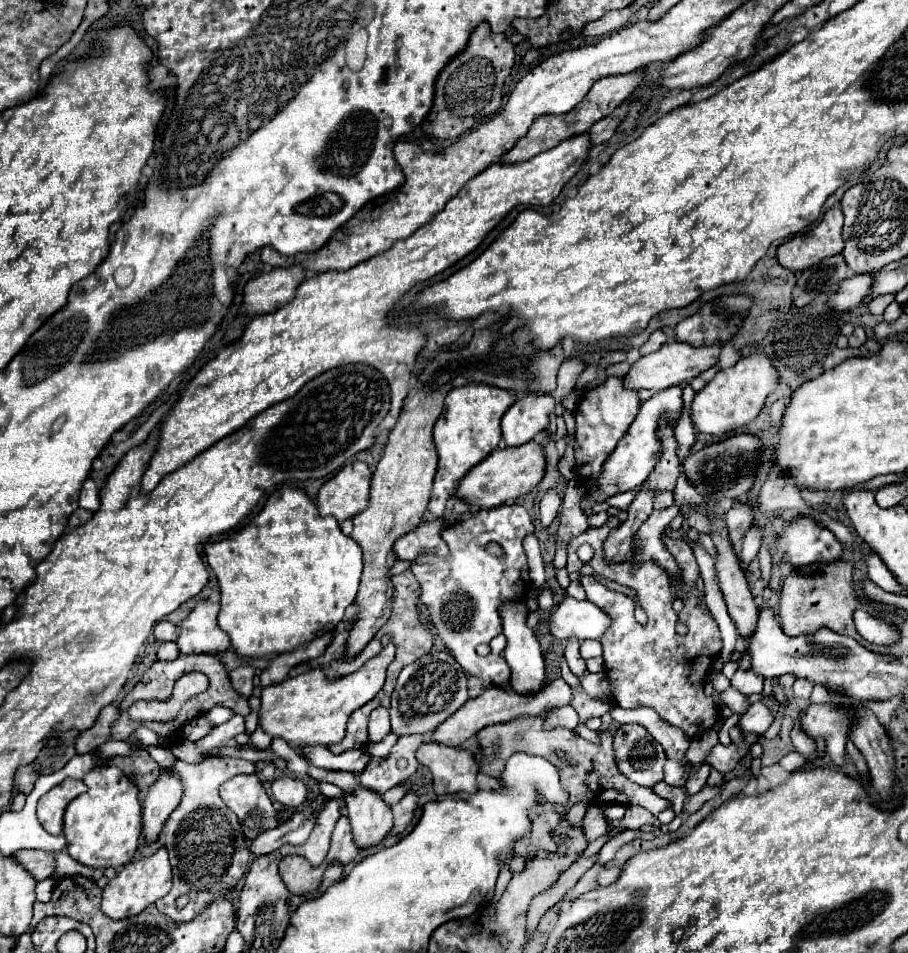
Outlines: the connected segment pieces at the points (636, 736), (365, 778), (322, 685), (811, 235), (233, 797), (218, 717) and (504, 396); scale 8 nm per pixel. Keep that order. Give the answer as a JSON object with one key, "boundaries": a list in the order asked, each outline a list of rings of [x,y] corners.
{"boundaries":[[[[621,725],[613,735],[619,771],[637,785],[651,787],[663,781],[663,747],[641,725]]],[[[425,735],[399,737],[387,757],[371,757],[371,763],[359,773],[359,785],[383,795],[387,789],[403,783],[417,771],[415,749],[425,741]]],[[[389,643],[377,657],[367,661],[359,671],[345,675],[337,681],[327,683],[321,669],[311,669],[295,679],[285,679],[283,683],[265,687],[261,693],[259,727],[271,737],[285,739],[291,747],[339,743],[345,737],[345,723],[349,715],[367,701],[371,701],[383,687],[385,671],[391,663],[391,657],[393,647]]],[[[839,207],[827,209],[811,231],[795,235],[777,247],[777,261],[791,271],[803,271],[825,257],[841,253],[841,227],[843,211]]],[[[237,775],[219,787],[223,803],[237,815],[243,835],[255,841],[263,831],[279,825],[279,813],[261,787],[257,775]]],[[[215,705],[213,711],[207,711],[207,713],[205,713],[205,719],[207,719],[211,725],[221,725],[221,723],[225,723],[225,721],[231,719],[231,717],[233,717],[233,713],[231,713],[229,709],[221,707],[221,705]]],[[[465,385],[449,391],[445,399],[445,413],[437,419],[433,427],[433,443],[439,455],[439,467],[437,467],[431,501],[429,501],[431,519],[443,517],[445,503],[453,495],[457,481],[485,455],[497,449],[497,445],[502,440],[501,417],[513,401],[515,399],[511,391],[489,387],[489,385]]]]}

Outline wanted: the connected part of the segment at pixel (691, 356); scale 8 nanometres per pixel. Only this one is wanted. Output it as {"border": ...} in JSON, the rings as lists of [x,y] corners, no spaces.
{"border":[[[665,343],[659,351],[649,353],[641,359],[637,359],[629,373],[623,377],[623,387],[639,391],[639,389],[649,389],[649,391],[663,391],[665,387],[671,385],[679,385],[685,381],[691,381],[693,377],[697,377],[699,373],[703,373],[705,369],[713,367],[715,357],[719,355],[721,345],[711,345],[711,347],[691,347],[687,343]]]}

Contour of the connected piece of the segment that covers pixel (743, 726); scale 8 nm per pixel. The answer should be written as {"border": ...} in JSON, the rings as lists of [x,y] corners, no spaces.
{"border":[[[757,701],[757,703],[753,703],[753,705],[739,717],[737,727],[739,727],[743,733],[763,735],[763,733],[769,729],[769,725],[773,723],[771,717],[773,717],[773,715],[769,713],[769,709],[767,709],[761,701]]]}

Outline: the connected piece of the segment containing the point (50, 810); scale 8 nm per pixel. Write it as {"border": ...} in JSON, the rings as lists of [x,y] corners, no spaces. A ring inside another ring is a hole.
{"border":[[[65,779],[63,783],[55,785],[51,791],[47,791],[39,803],[37,803],[37,817],[45,831],[51,835],[59,835],[63,829],[63,813],[71,799],[85,793],[87,787],[79,779]]]}

